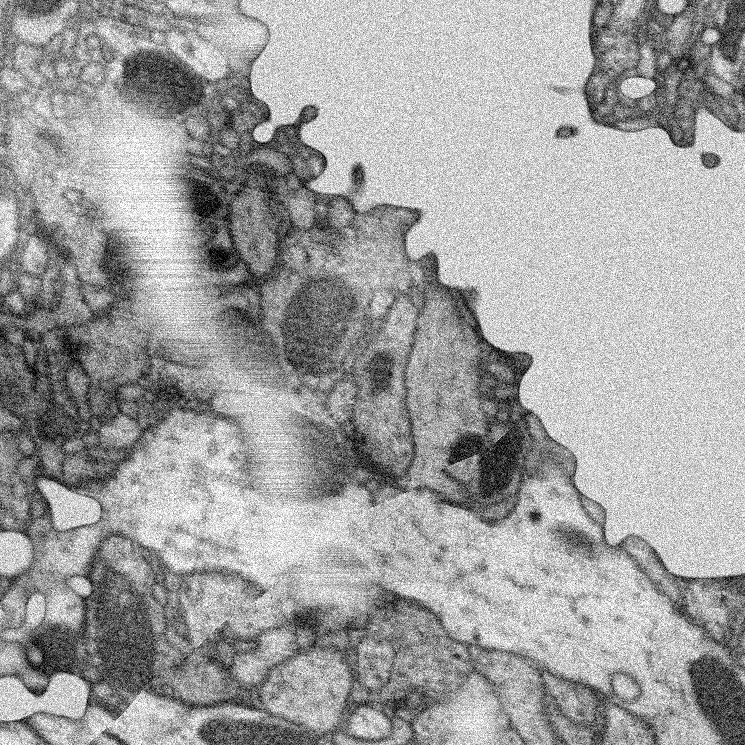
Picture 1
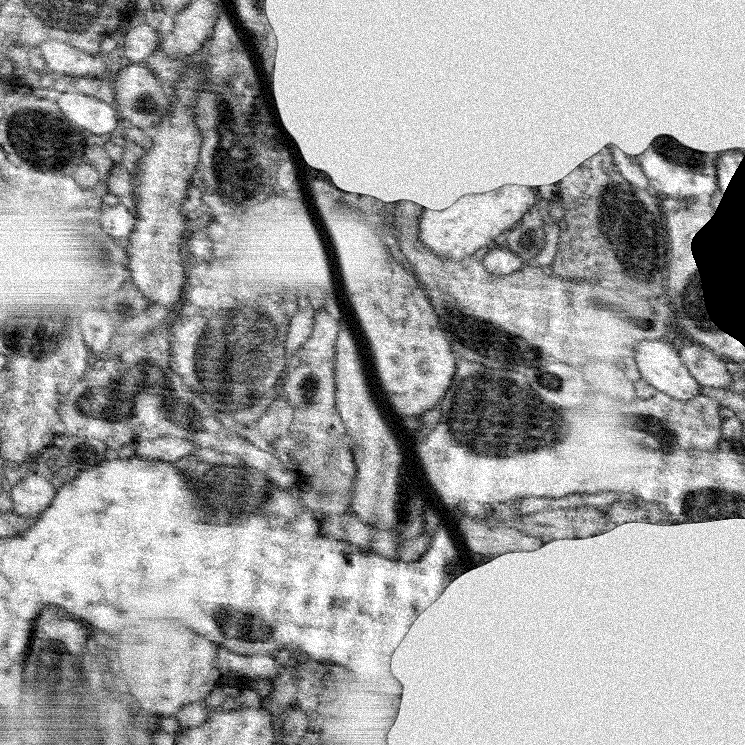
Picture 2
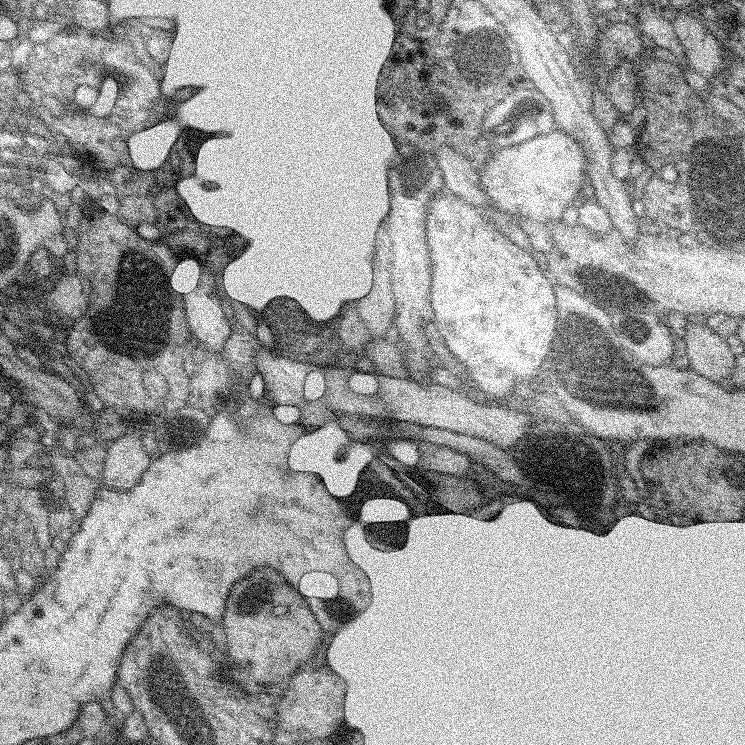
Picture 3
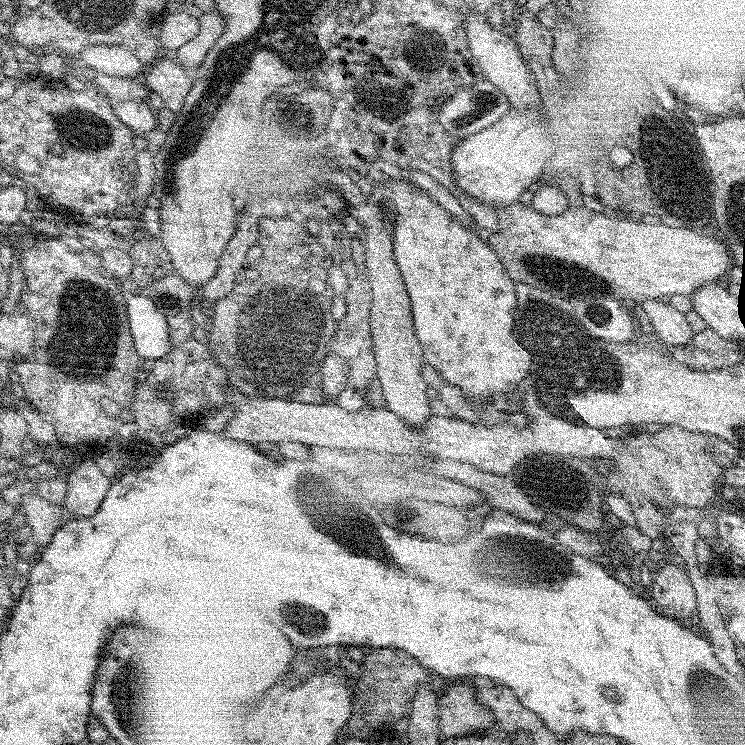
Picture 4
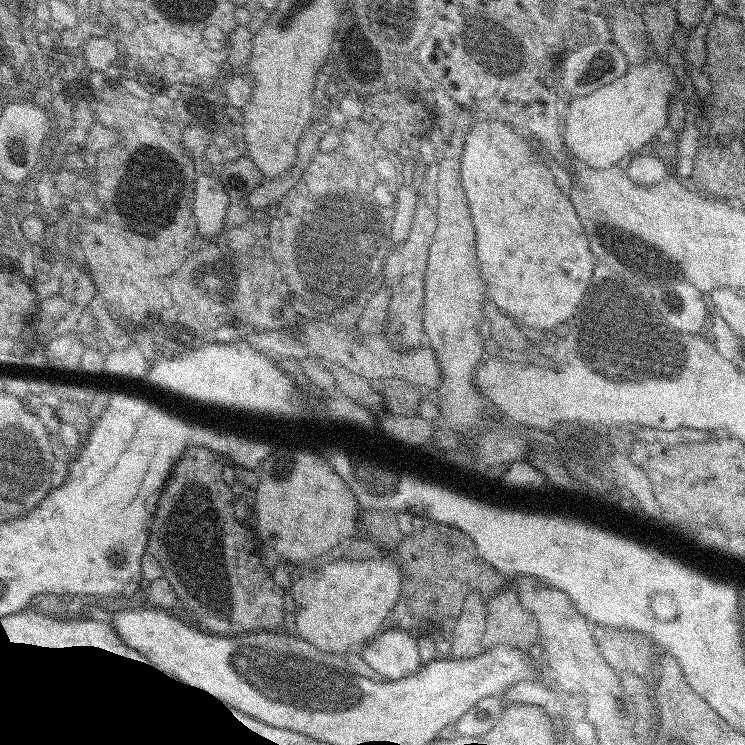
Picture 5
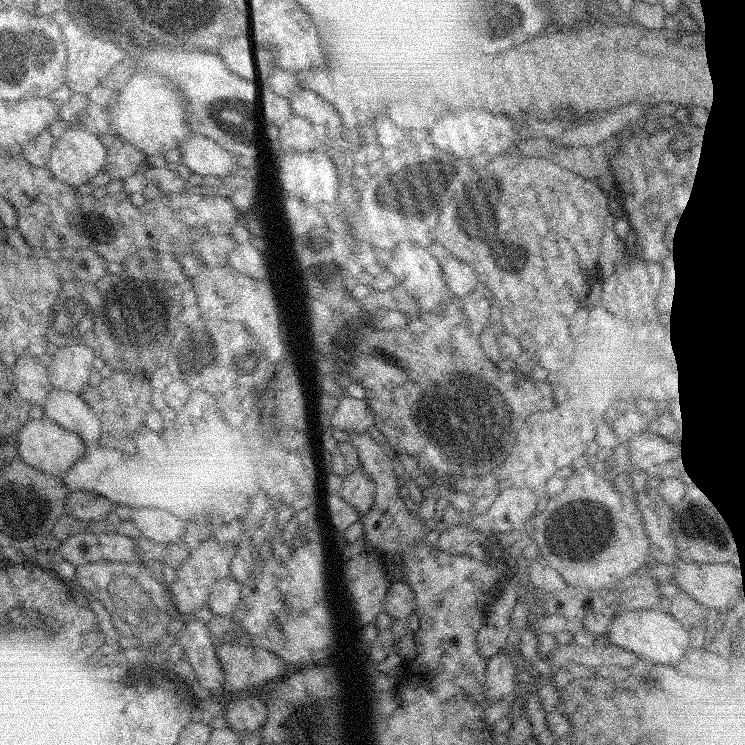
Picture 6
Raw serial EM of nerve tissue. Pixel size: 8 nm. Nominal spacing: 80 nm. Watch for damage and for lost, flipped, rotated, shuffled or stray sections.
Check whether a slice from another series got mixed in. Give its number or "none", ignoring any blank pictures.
6

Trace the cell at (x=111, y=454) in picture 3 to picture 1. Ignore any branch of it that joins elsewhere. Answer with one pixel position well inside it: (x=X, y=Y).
(x=119, y=432)

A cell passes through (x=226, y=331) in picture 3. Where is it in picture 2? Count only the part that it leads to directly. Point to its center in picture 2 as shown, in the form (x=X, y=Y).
(x=98, y=327)

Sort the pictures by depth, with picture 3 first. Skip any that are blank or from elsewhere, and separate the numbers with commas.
3, 4, 5, 2, 1

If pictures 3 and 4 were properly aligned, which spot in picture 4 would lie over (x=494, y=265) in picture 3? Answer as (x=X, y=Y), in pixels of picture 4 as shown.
(x=453, y=260)

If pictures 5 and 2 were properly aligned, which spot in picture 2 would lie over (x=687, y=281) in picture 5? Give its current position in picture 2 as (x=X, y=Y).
(x=561, y=362)

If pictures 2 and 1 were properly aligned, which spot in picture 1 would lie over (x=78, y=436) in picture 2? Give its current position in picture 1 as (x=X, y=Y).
(x=166, y=379)

